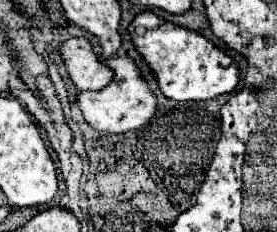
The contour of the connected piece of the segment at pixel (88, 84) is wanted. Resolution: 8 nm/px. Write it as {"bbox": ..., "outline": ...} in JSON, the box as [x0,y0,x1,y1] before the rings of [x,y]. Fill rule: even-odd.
{"bbox":[60,38,114,90],"outline":[[[70,38],[62,44],[60,54],[78,90],[102,90],[114,82],[114,70],[98,58],[86,38]]]}

